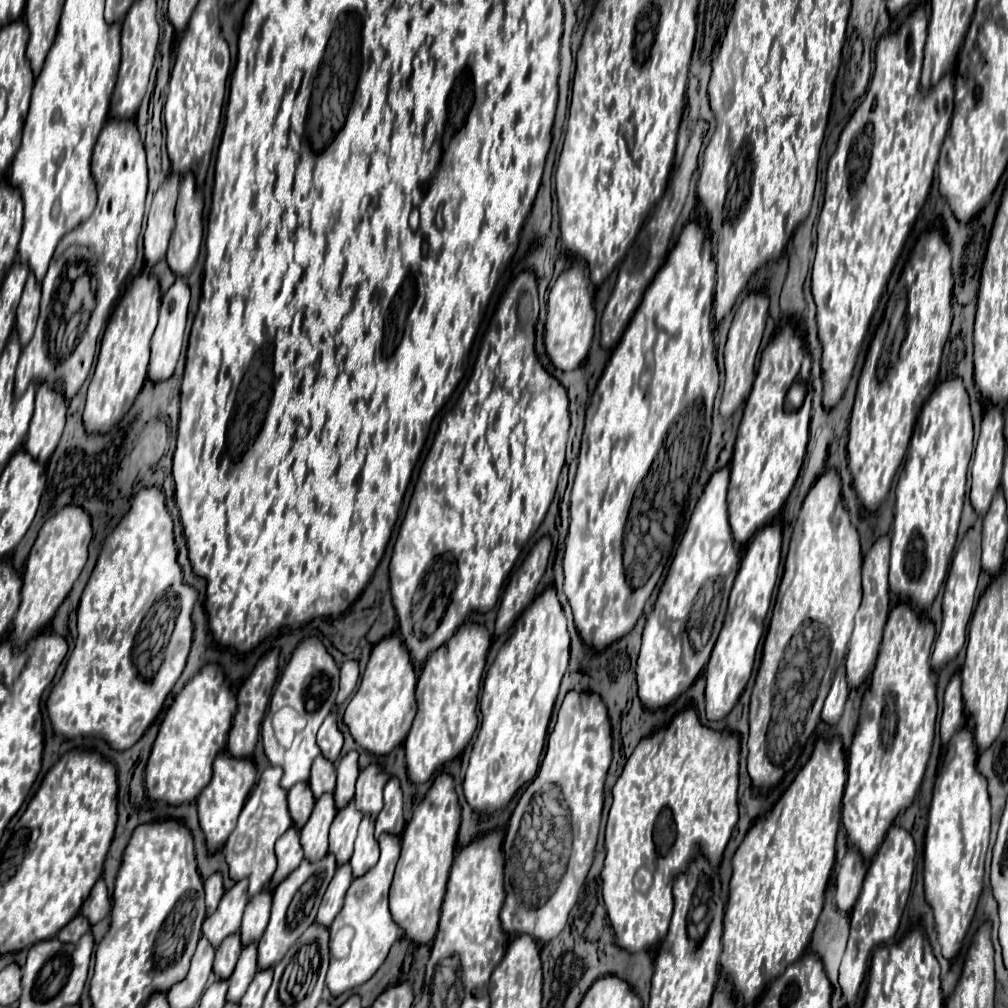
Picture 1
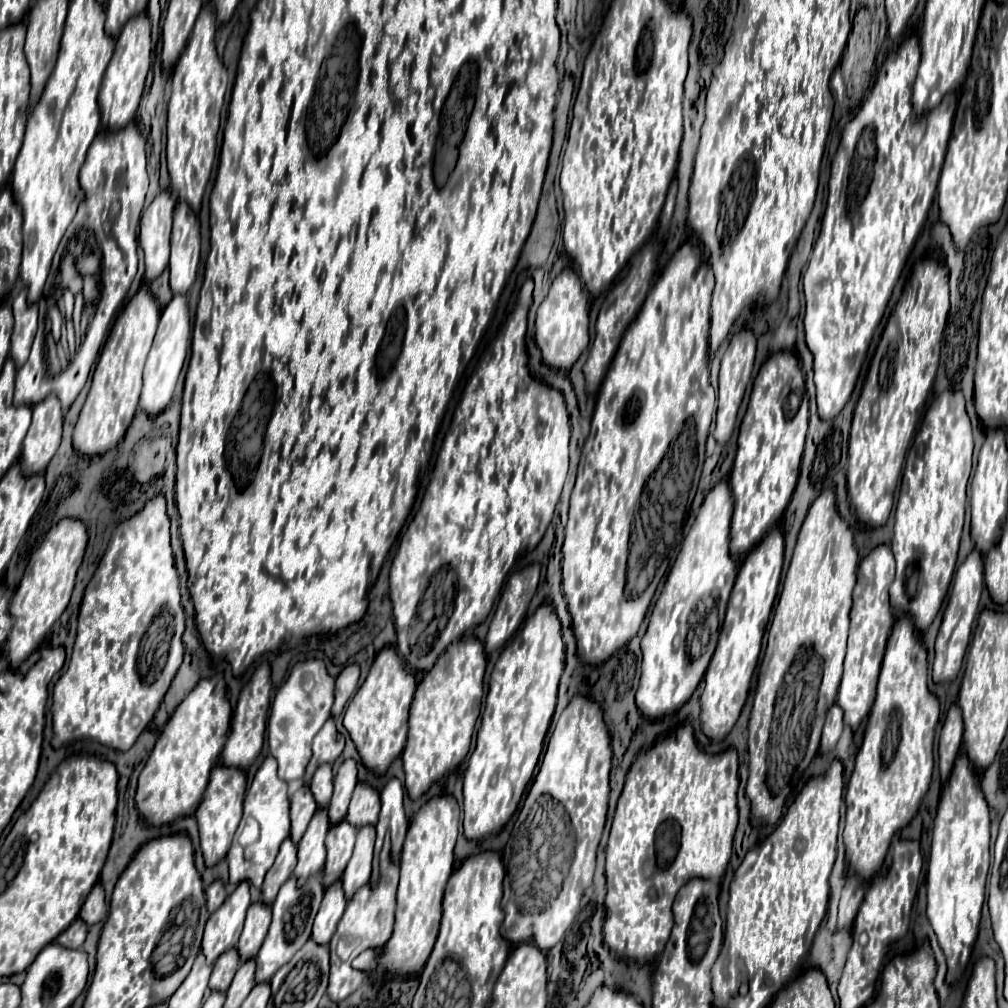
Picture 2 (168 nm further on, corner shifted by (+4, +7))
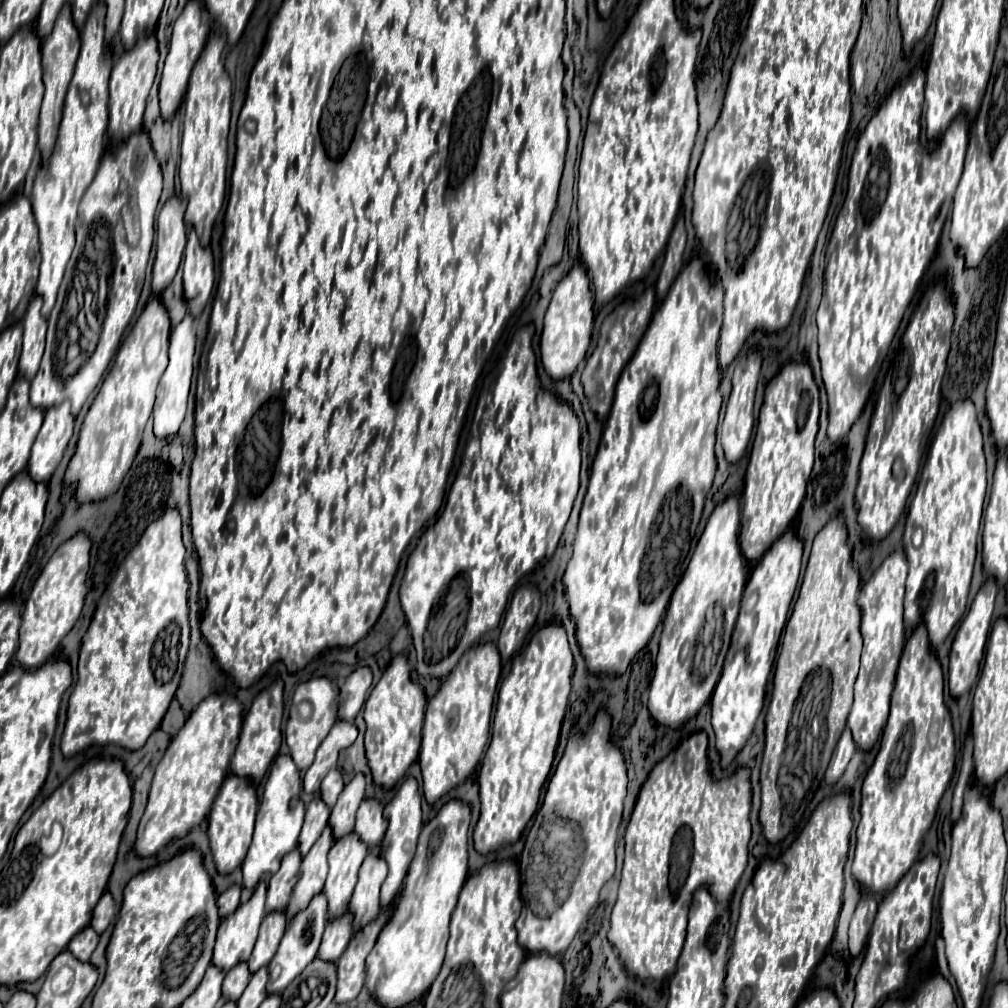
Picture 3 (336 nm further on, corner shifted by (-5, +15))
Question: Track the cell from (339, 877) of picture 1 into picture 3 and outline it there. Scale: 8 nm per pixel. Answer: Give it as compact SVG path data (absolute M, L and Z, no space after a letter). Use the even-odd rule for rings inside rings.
M348 911L344 913L344 917L336 917L336 921L328 921L318 957L324 961L338 961L350 937L352 937L352 913Z

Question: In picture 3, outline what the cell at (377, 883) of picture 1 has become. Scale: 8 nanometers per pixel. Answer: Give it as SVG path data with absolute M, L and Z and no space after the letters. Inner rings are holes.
M396 899L390 907L382 907L376 921L370 921L364 929L364 943L358 943L356 937L352 937L352 943L348 949L342 953L338 961L338 991L336 991L336 1003L348 1003L358 997L360 989L364 987L364 977L366 977L366 965L364 959L372 951L376 937L380 929L388 923L388 917L392 917L392 909L396 905Z

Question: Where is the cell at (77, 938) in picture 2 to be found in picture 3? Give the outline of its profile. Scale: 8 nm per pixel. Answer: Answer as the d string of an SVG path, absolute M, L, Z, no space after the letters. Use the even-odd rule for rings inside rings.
M88 925L88 927L84 927L80 933L76 933L72 937L72 941L68 943L68 949L72 951L72 955L76 959L88 961L92 951L96 949L96 945L98 945L98 933Z

